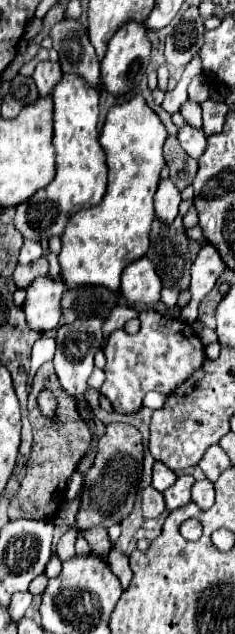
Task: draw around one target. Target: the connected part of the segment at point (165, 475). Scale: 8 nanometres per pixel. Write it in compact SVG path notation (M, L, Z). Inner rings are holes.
M155 463L153 465L153 487L159 491L159 493L165 493L167 491L167 487L171 487L171 483L175 483L175 479L177 479L177 475L169 469L169 467L165 467L163 463Z

